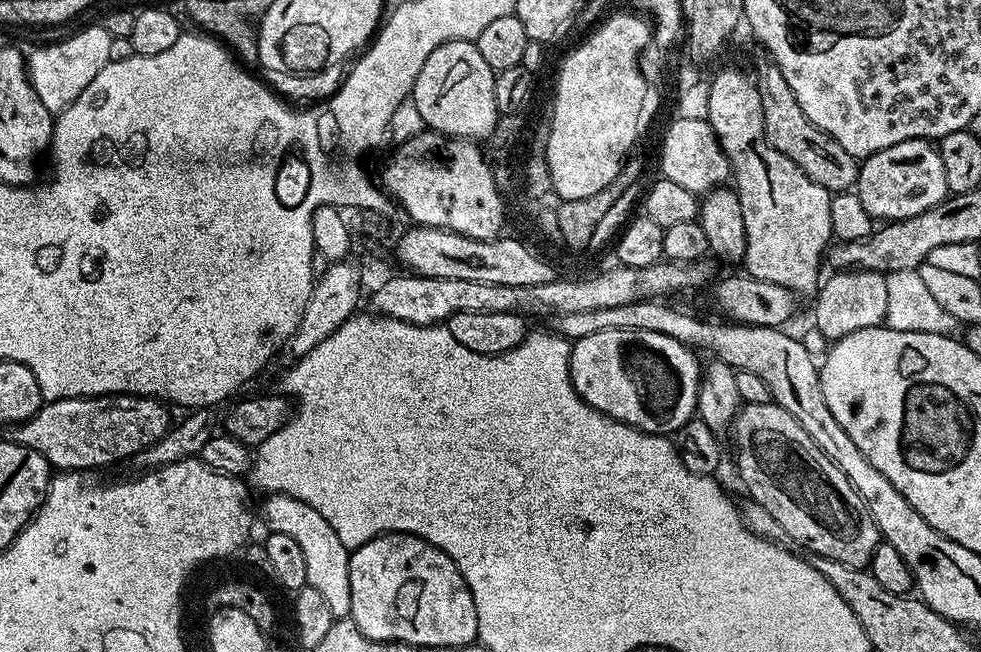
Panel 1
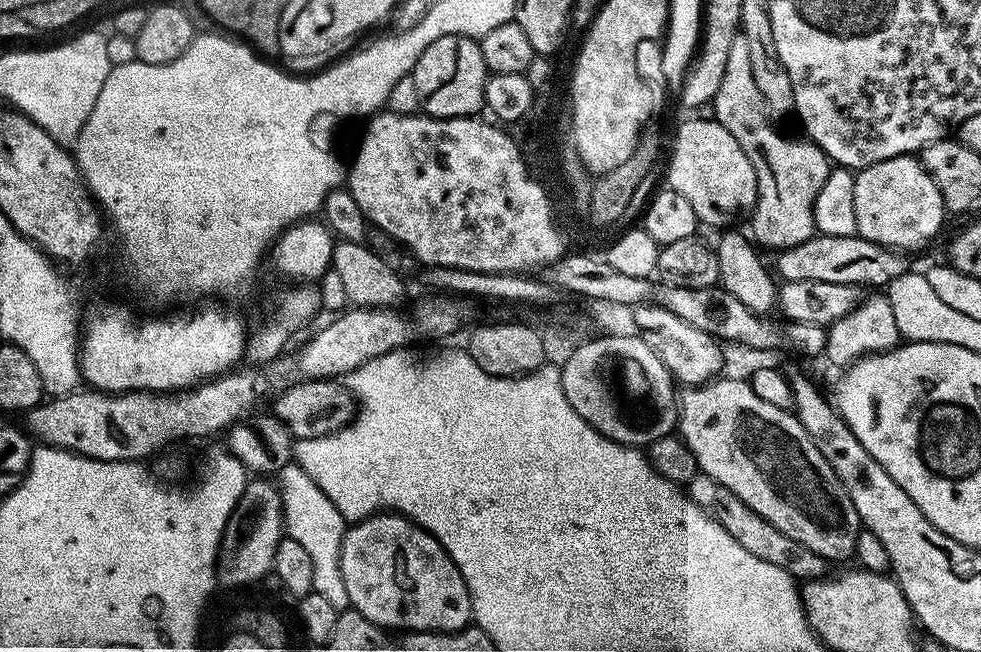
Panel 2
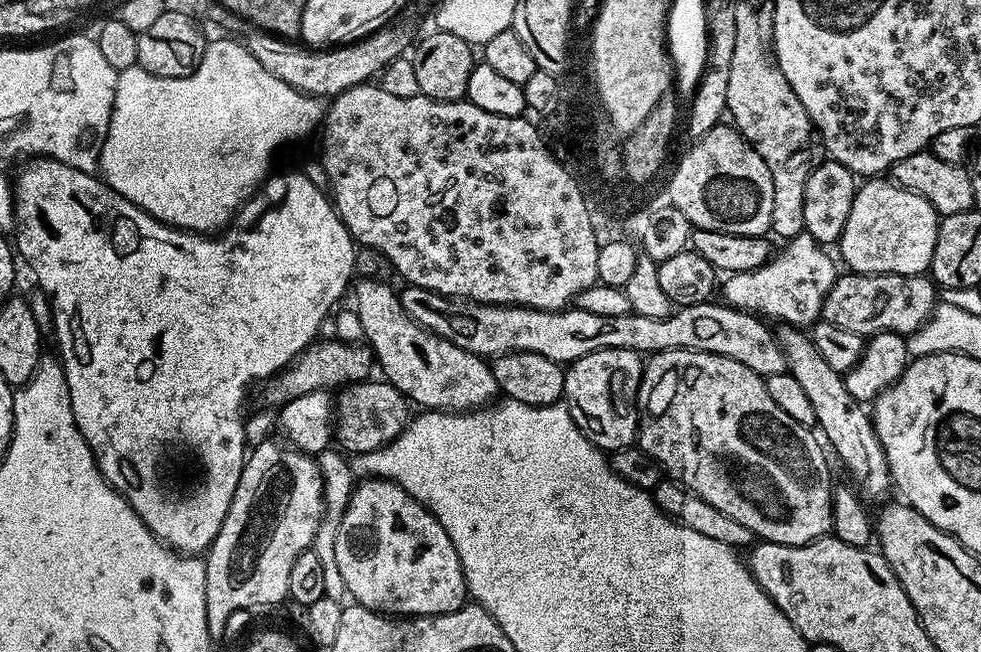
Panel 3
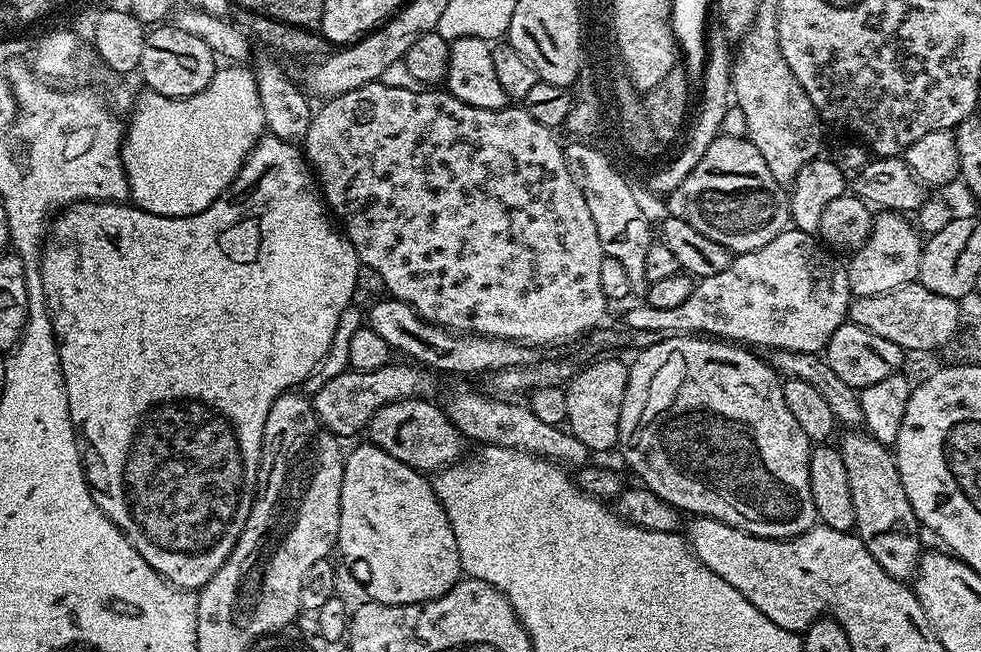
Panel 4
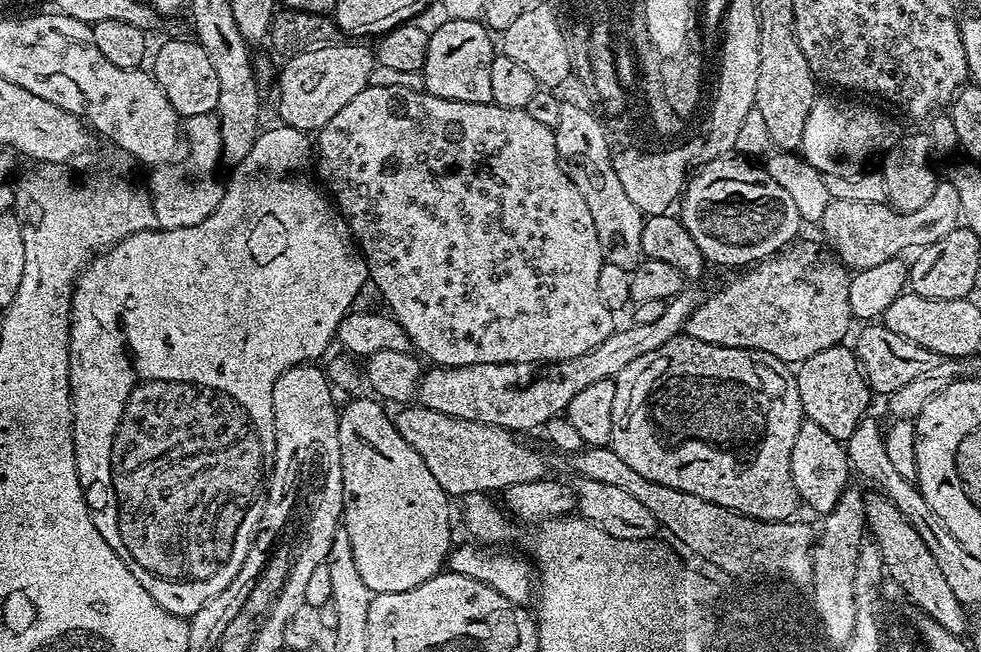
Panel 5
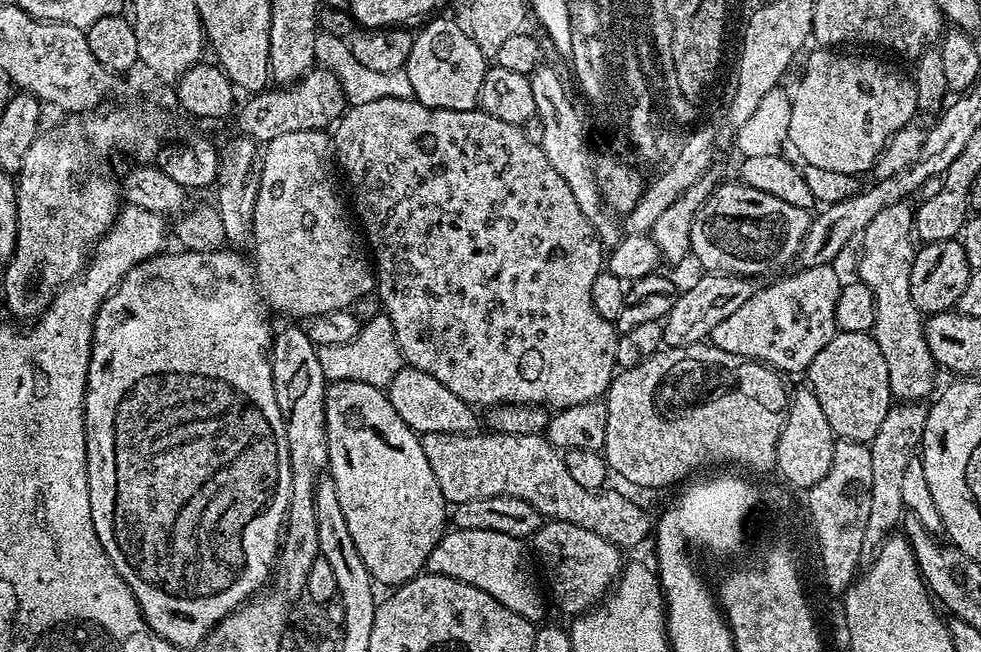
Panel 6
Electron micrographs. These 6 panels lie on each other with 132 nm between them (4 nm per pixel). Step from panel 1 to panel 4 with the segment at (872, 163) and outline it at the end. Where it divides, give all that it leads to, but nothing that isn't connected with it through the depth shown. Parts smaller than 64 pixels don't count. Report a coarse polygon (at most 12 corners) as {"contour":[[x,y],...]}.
{"contour":[[881,211],[847,261],[851,295],[886,294],[920,275],[921,233]]}

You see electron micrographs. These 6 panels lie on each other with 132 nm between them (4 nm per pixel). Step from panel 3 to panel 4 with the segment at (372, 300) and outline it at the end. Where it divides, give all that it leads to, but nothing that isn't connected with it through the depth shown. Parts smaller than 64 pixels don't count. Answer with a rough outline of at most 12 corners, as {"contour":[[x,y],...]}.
{"contour":[[460,392],[446,404],[465,441],[572,470],[590,450],[527,403]]}

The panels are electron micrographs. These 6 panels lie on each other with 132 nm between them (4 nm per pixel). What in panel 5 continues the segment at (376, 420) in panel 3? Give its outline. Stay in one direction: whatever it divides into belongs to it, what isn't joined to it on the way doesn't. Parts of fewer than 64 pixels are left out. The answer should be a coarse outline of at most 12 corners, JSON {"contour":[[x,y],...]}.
{"contour":[[423,406],[396,429],[452,498],[545,479],[504,428]]}

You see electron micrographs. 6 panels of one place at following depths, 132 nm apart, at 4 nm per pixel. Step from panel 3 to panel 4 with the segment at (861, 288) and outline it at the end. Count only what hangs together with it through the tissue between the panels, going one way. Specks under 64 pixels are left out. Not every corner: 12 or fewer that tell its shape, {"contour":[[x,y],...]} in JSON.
{"contour":[[913,282],[855,297],[847,319],[905,353],[960,328],[957,301]]}

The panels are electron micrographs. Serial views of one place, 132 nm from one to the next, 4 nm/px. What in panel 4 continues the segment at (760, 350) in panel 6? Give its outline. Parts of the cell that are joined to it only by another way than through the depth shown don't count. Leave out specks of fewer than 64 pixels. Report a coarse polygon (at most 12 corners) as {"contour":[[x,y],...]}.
{"contour":[[787,228],[631,331],[820,352],[852,301],[847,265]]}

